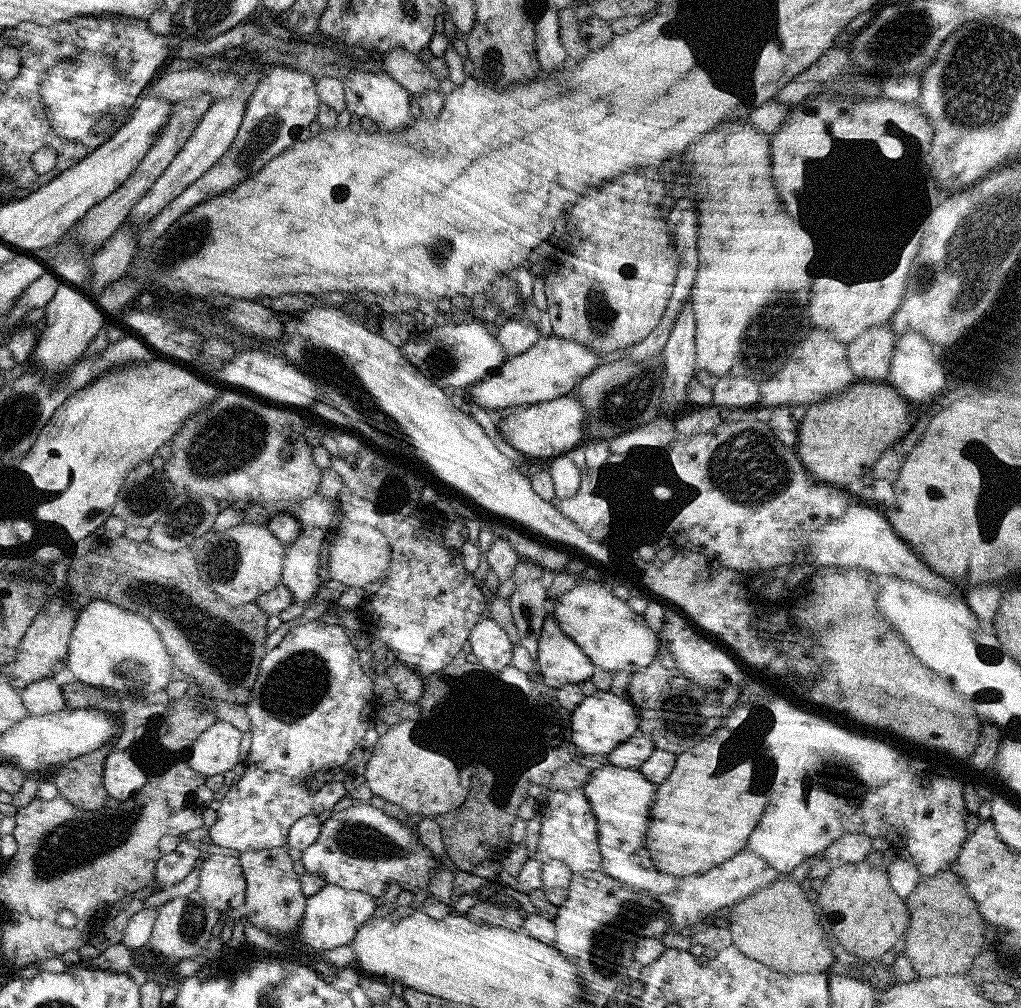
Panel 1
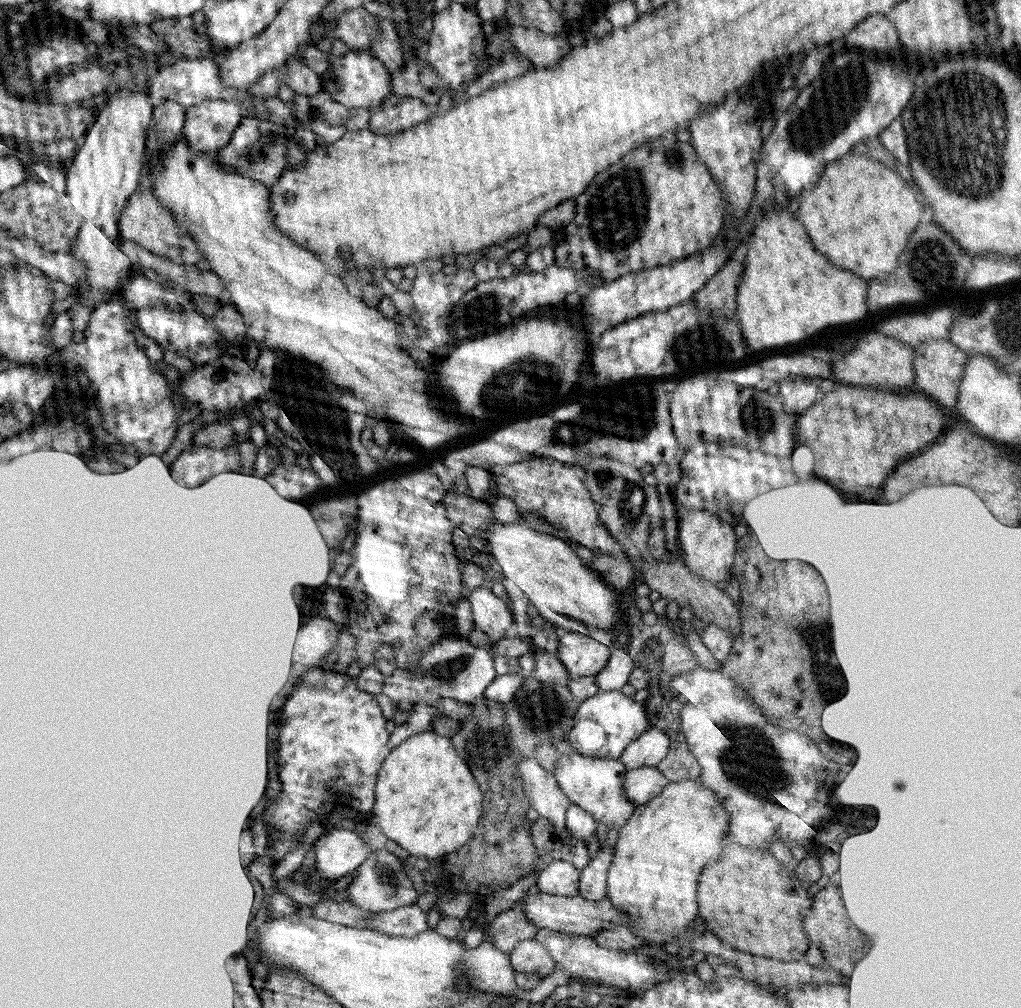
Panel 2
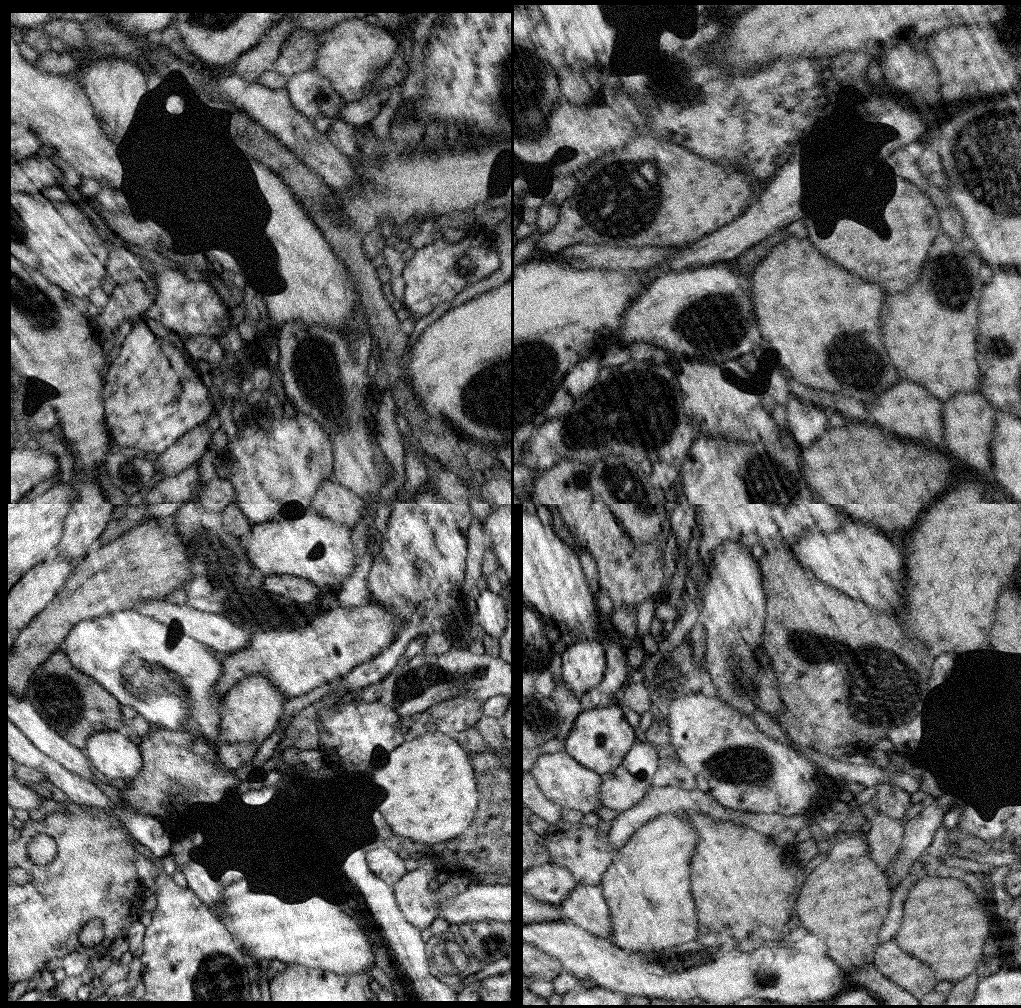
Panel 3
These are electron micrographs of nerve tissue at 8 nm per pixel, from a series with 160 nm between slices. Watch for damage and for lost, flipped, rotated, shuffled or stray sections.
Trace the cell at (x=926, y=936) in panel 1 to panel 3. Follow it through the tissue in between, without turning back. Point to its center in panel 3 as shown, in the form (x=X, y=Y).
(x=944, y=924)

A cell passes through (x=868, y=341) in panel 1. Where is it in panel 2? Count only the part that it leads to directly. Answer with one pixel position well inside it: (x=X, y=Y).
(x=939, y=365)

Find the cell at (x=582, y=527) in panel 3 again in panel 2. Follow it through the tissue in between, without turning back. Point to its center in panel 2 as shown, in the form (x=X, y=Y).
(x=559, y=493)

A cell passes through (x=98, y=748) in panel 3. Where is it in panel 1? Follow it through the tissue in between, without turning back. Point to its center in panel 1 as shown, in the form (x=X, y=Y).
(x=126, y=777)

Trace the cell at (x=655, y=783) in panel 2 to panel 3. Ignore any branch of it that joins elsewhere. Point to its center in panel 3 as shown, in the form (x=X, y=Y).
(x=621, y=791)

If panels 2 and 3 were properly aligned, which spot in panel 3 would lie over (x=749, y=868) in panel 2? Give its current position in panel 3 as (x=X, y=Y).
(x=744, y=862)

